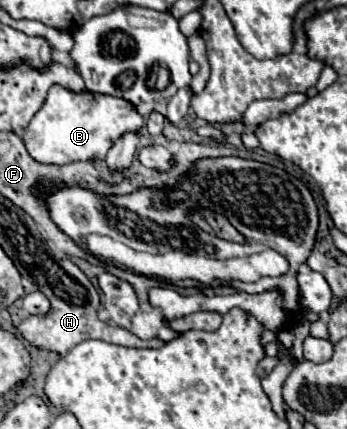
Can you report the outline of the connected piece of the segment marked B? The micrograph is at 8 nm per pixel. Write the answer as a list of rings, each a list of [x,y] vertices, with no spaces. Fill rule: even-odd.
[[[54,85],[48,91],[48,97],[42,109],[34,115],[28,125],[28,133],[24,135],[24,145],[32,159],[38,163],[66,165],[74,161],[94,161],[106,159],[108,149],[122,135],[134,131],[140,133],[144,119],[136,111],[136,107],[120,97],[100,95],[100,93],[72,93],[60,85]]]

